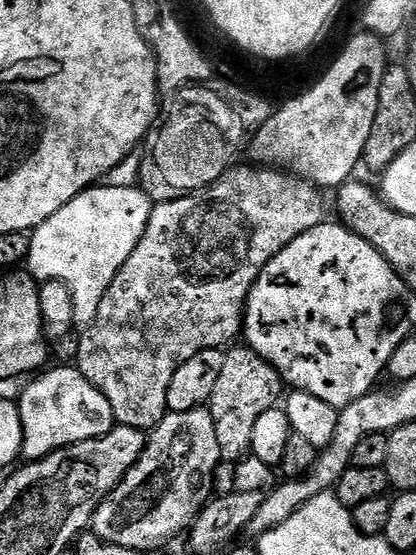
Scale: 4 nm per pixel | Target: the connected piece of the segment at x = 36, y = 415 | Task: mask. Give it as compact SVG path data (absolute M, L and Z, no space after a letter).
M77 366L52 367L34 377L39 379L31 378L31 383L23 386L22 394L16 400L24 429L21 458L26 461L43 459L61 447L99 439L116 425L112 405L108 405L104 393L100 393L92 381L79 373Z

